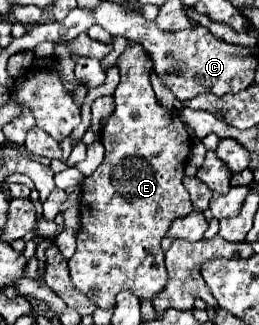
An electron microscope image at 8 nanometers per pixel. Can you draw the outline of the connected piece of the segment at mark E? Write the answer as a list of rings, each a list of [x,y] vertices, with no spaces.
[[[128,41],[126,51],[118,57],[118,69],[120,69],[120,83],[114,93],[116,107],[102,129],[102,145],[106,147],[106,157],[102,165],[94,171],[94,175],[84,179],[82,199],[80,199],[78,249],[68,261],[72,283],[84,295],[88,295],[100,309],[112,309],[116,305],[116,295],[120,291],[130,291],[138,299],[150,301],[164,289],[168,273],[164,267],[164,251],[160,249],[160,241],[170,229],[174,219],[184,217],[192,211],[188,191],[182,185],[184,167],[190,155],[192,141],[180,117],[164,109],[154,97],[150,85],[150,73],[152,73],[150,55],[144,51],[144,47],[140,47],[140,43]]]

